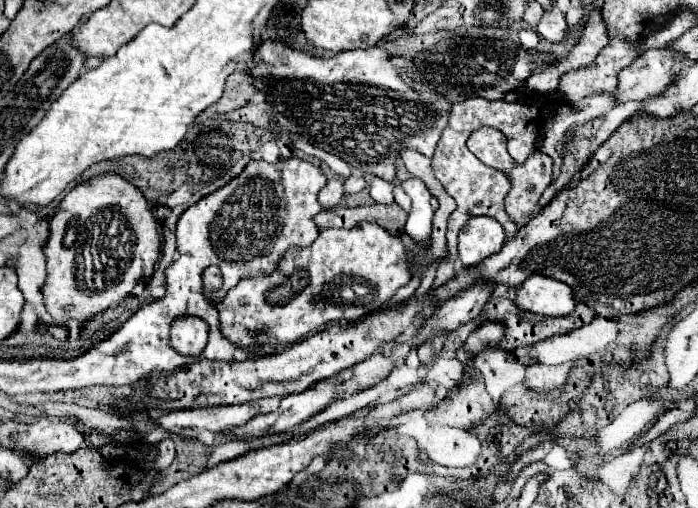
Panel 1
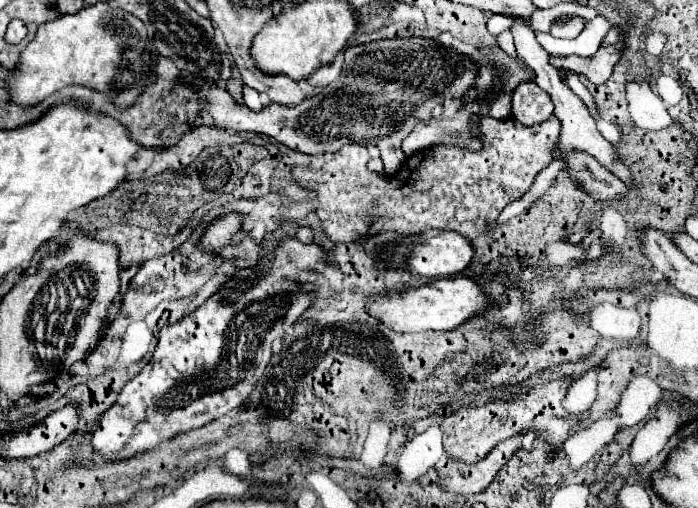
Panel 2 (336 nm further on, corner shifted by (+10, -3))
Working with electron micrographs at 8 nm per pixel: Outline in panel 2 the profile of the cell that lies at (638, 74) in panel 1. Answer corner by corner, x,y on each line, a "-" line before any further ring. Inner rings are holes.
480,117
478,123
478,139
482,141
480,151
466,151
458,147
448,147
444,143
432,145
430,149
416,151
408,157
402,167
392,173
370,173
366,169
368,151
364,145
344,145
340,151
332,153
322,169
310,167
292,167
290,179
298,183
302,189
310,189
316,193
316,215
320,219
320,227
332,243
352,243
360,239
376,237
378,233
394,231
400,235
424,235
428,231
456,231
468,239
480,237
502,213
502,209
520,199
534,183
538,171
548,167
552,161
552,147
556,147
560,137
560,121
550,117
540,125
526,127
516,119
496,121
492,117

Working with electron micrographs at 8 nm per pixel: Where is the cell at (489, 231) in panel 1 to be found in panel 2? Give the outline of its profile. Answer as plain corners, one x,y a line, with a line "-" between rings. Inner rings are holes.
438,231
436,235
426,235
416,241
406,267
422,277
454,277
462,273
472,261
474,249
454,231

